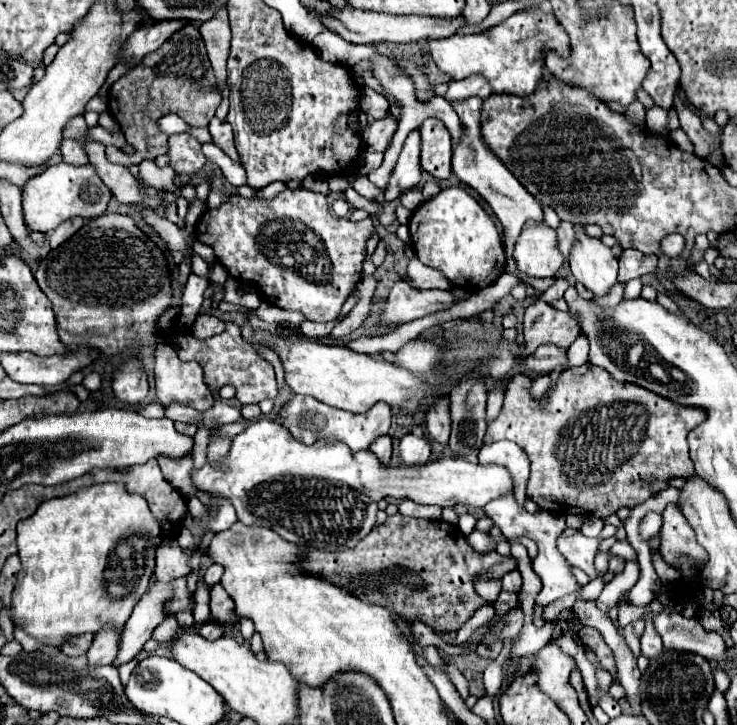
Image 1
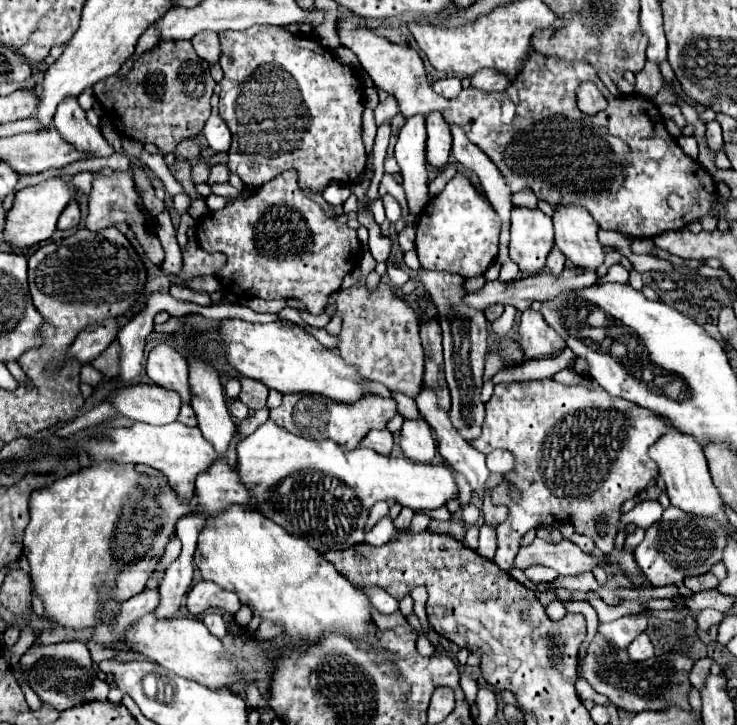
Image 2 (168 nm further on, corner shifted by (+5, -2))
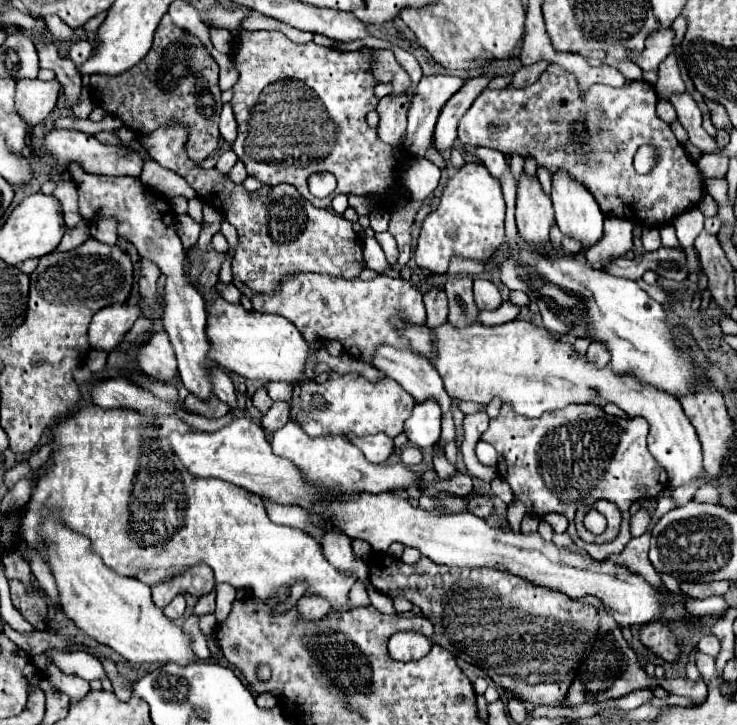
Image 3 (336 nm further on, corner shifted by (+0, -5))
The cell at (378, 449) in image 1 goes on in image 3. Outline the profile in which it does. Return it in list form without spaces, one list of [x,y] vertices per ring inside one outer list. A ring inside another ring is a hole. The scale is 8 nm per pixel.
[[[345,434],[345,438],[353,446],[357,446],[363,452],[363,456],[373,464],[381,464],[389,460],[389,456],[393,454],[393,440],[385,434],[373,434],[373,436],[361,436],[361,438],[357,438],[355,434]]]

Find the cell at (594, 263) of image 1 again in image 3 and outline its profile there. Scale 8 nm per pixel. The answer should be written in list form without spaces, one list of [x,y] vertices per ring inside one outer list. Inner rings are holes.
[[[557,170],[551,176],[551,180],[553,180],[551,200],[553,200],[553,208],[555,208],[555,220],[561,228],[561,232],[565,232],[569,236],[575,236],[581,242],[583,248],[597,244],[599,238],[603,236],[605,214],[601,214],[601,208],[597,206],[597,200],[593,198],[593,194],[589,194],[589,190],[585,190],[585,186],[581,186],[581,182],[577,182],[565,170]]]

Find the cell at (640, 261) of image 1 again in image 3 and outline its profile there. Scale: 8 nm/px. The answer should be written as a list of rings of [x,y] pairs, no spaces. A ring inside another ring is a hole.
[[[623,216],[605,218],[605,236],[583,252],[587,262],[599,262],[603,258],[621,258],[633,248],[633,222]]]

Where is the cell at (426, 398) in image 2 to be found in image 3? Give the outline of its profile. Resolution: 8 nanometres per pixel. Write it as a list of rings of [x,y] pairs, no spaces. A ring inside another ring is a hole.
[[[379,344],[371,358],[371,366],[397,380],[415,402],[435,398],[443,412],[449,410],[451,398],[445,394],[441,376],[423,356],[415,356],[409,350],[399,350],[389,344]]]

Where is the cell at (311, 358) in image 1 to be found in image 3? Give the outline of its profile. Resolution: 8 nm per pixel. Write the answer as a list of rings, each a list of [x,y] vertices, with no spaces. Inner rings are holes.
[[[215,298],[207,302],[205,334],[209,338],[209,358],[229,372],[249,380],[285,380],[291,384],[305,380],[309,344],[299,330],[279,314],[261,314],[245,310],[241,304]]]

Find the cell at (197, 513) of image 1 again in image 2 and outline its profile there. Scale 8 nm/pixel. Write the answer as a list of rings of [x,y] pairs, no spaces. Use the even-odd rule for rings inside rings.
[[[162,343],[150,351],[146,375],[152,379],[152,383],[176,391],[184,403],[190,403],[188,363],[172,345]]]

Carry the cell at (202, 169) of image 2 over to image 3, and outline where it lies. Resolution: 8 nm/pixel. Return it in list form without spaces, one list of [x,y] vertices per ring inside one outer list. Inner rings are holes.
[[[229,150],[229,152],[225,152],[225,154],[221,154],[221,158],[217,160],[217,170],[219,172],[223,172],[223,174],[227,174],[231,168],[233,168],[233,164],[237,162],[239,158],[237,158],[237,154],[233,154],[233,150]]]

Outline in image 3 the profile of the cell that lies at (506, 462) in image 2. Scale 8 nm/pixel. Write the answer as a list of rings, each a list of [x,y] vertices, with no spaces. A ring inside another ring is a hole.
[[[479,442],[477,444],[477,458],[479,458],[479,462],[483,466],[497,466],[497,452],[487,442]]]

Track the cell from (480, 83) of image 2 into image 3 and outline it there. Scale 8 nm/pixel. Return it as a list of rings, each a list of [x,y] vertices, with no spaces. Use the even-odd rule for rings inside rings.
[[[537,62],[537,64],[531,64],[531,66],[523,66],[515,72],[513,76],[513,82],[511,86],[515,88],[525,88],[525,86],[531,86],[533,82],[537,82],[539,74],[543,74],[543,70],[547,70],[549,62]]]

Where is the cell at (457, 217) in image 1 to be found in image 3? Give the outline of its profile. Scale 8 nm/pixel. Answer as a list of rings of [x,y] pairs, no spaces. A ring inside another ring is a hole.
[[[471,162],[455,172],[455,176],[447,182],[443,190],[437,210],[425,218],[415,248],[415,262],[419,268],[445,274],[453,254],[485,262],[503,244],[503,238],[505,238],[505,200],[499,180],[493,178],[485,170],[485,166]]]

